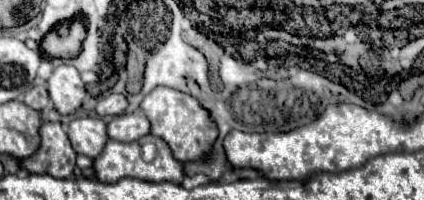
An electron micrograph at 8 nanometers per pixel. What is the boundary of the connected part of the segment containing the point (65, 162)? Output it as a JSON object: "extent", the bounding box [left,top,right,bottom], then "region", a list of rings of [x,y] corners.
{"extent":[23,123,77,177],"region":[[[43,123],[41,149],[23,161],[29,173],[47,173],[51,177],[71,177],[77,153],[61,123]]]}

